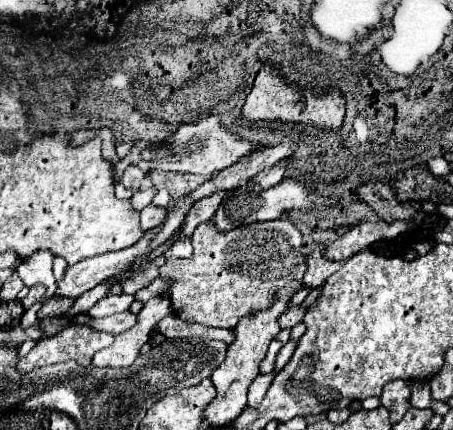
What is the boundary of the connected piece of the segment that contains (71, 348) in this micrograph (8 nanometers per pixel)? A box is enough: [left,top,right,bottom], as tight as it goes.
[17,325,115,373]

